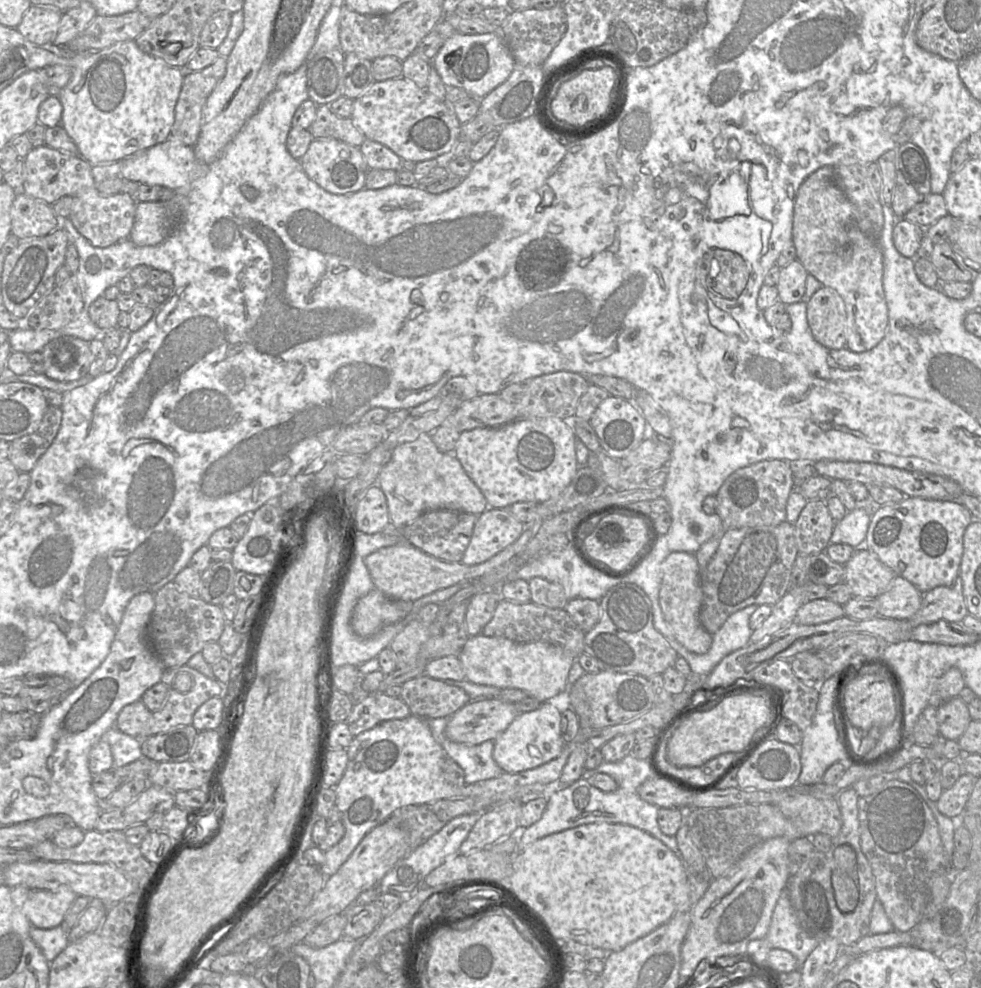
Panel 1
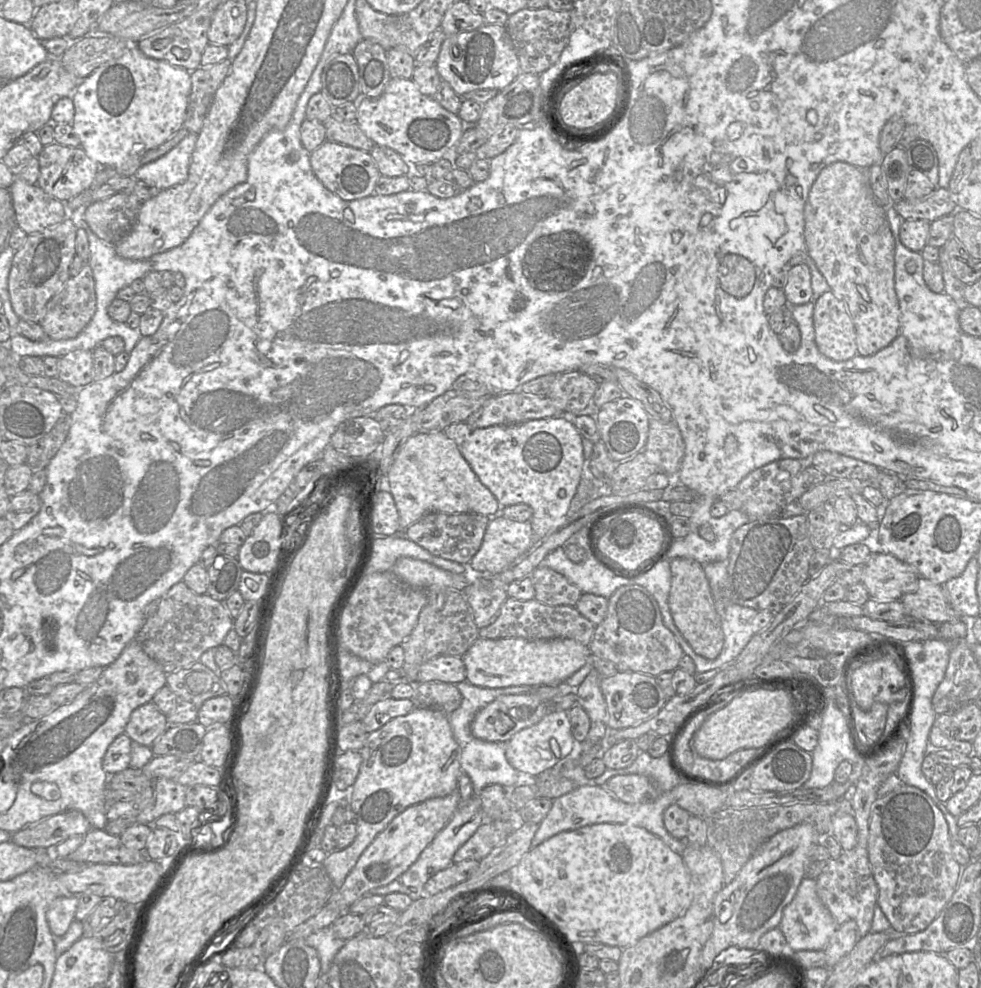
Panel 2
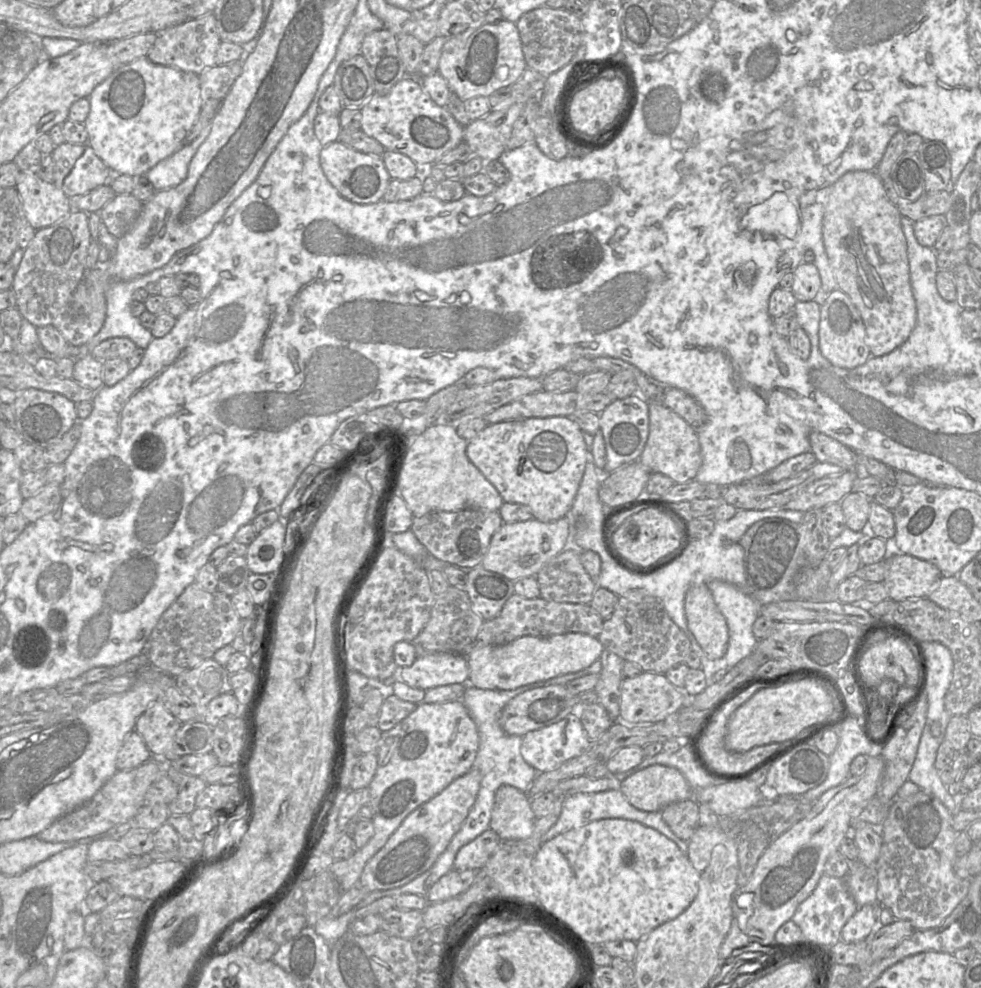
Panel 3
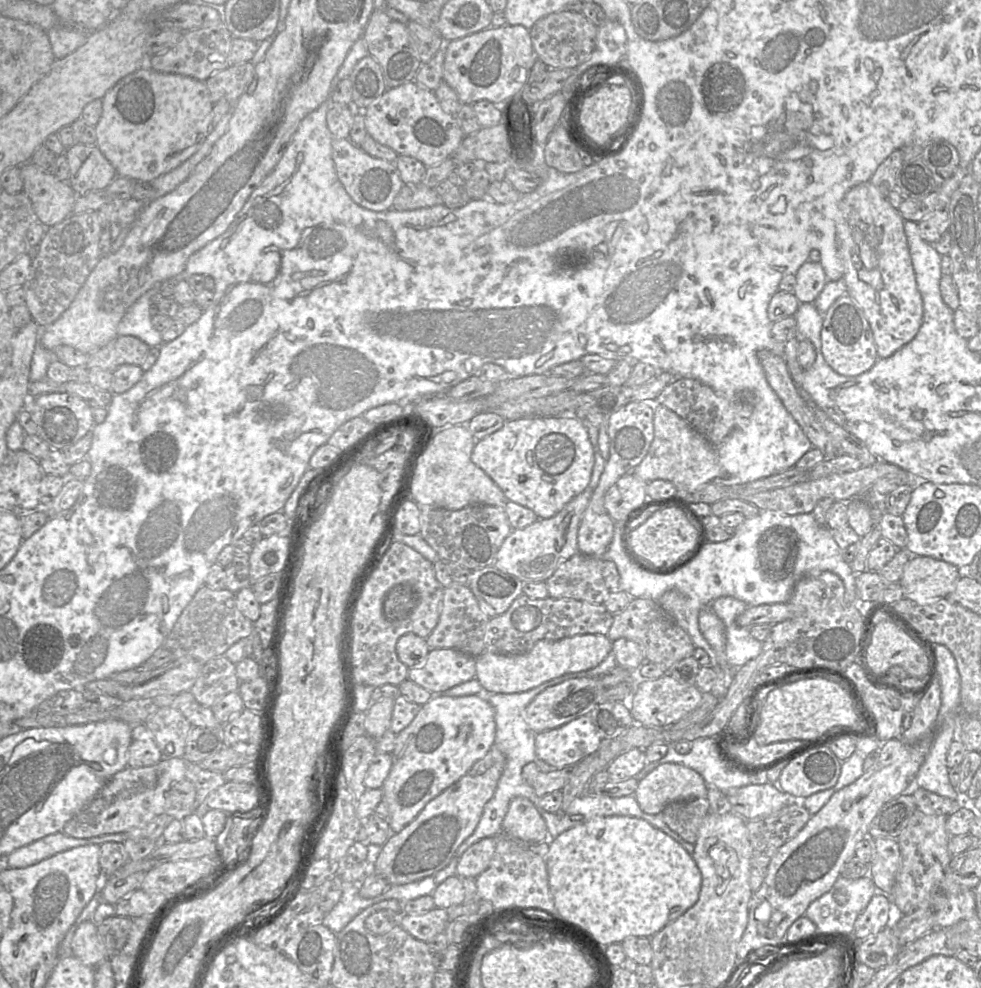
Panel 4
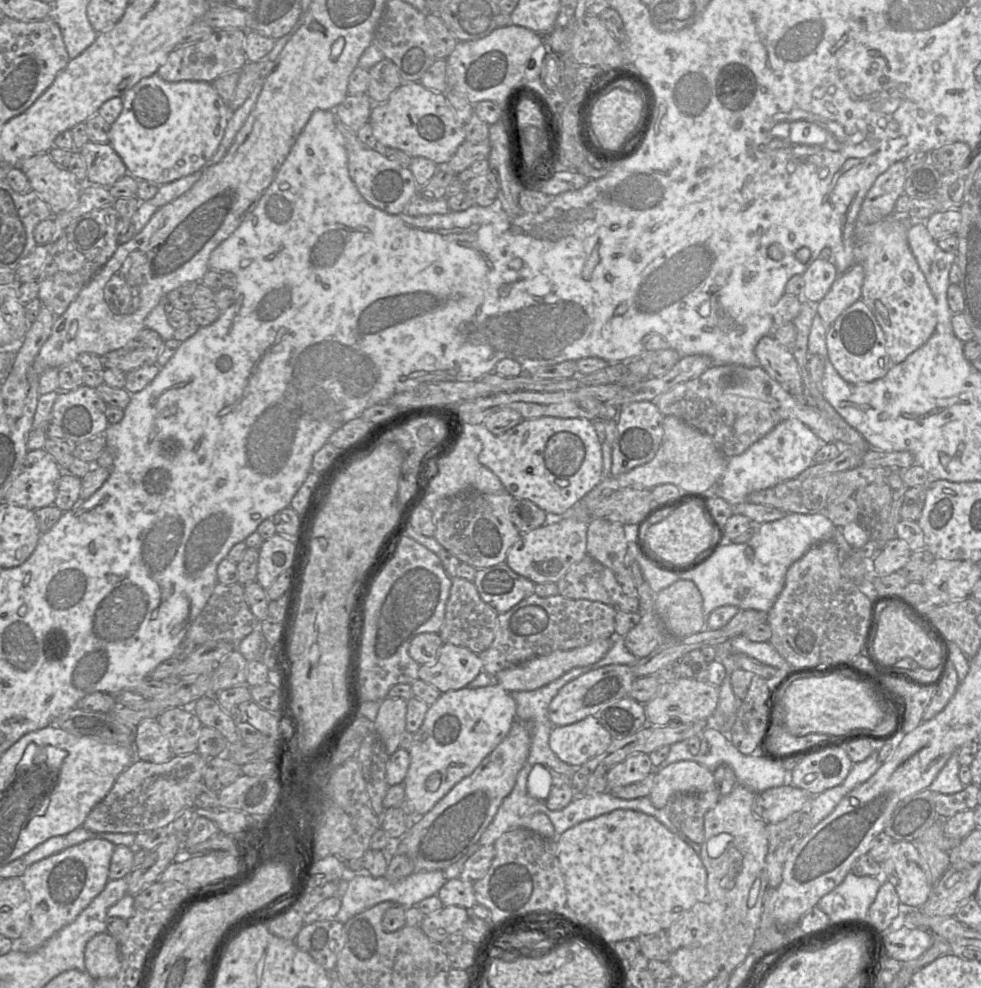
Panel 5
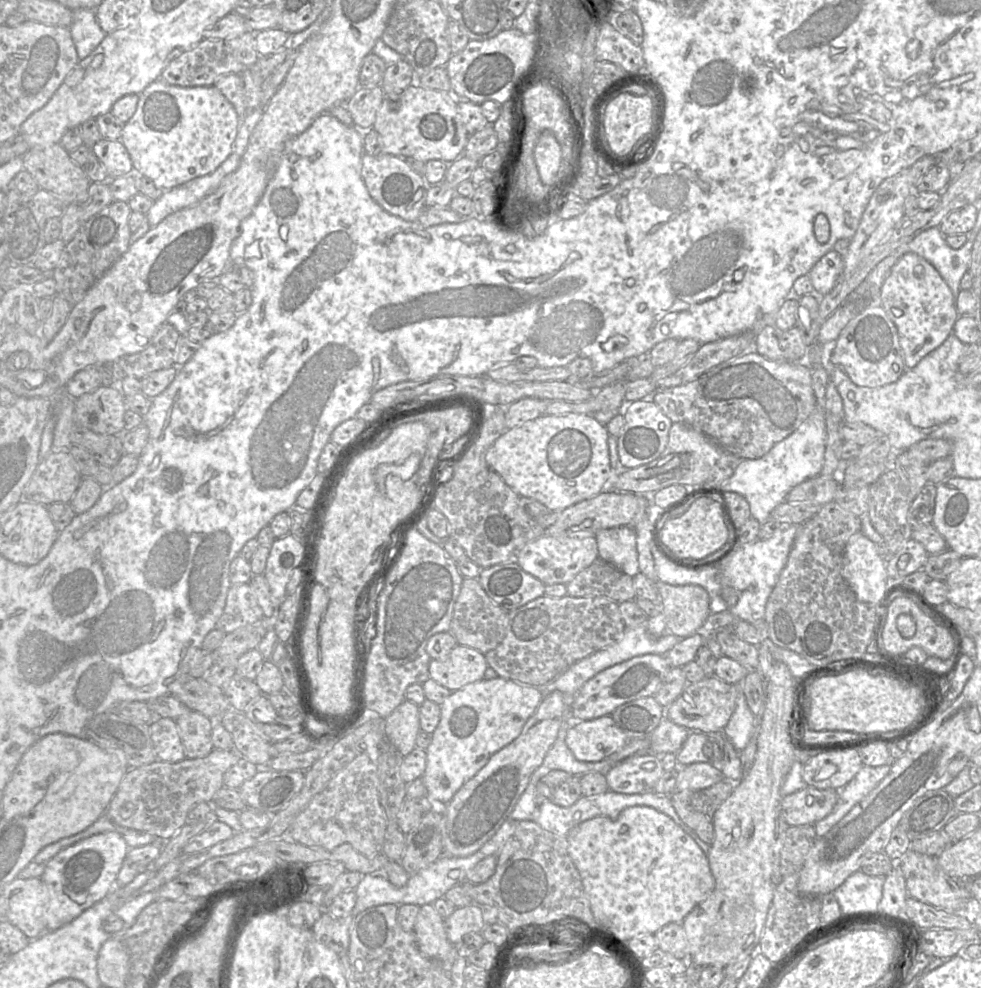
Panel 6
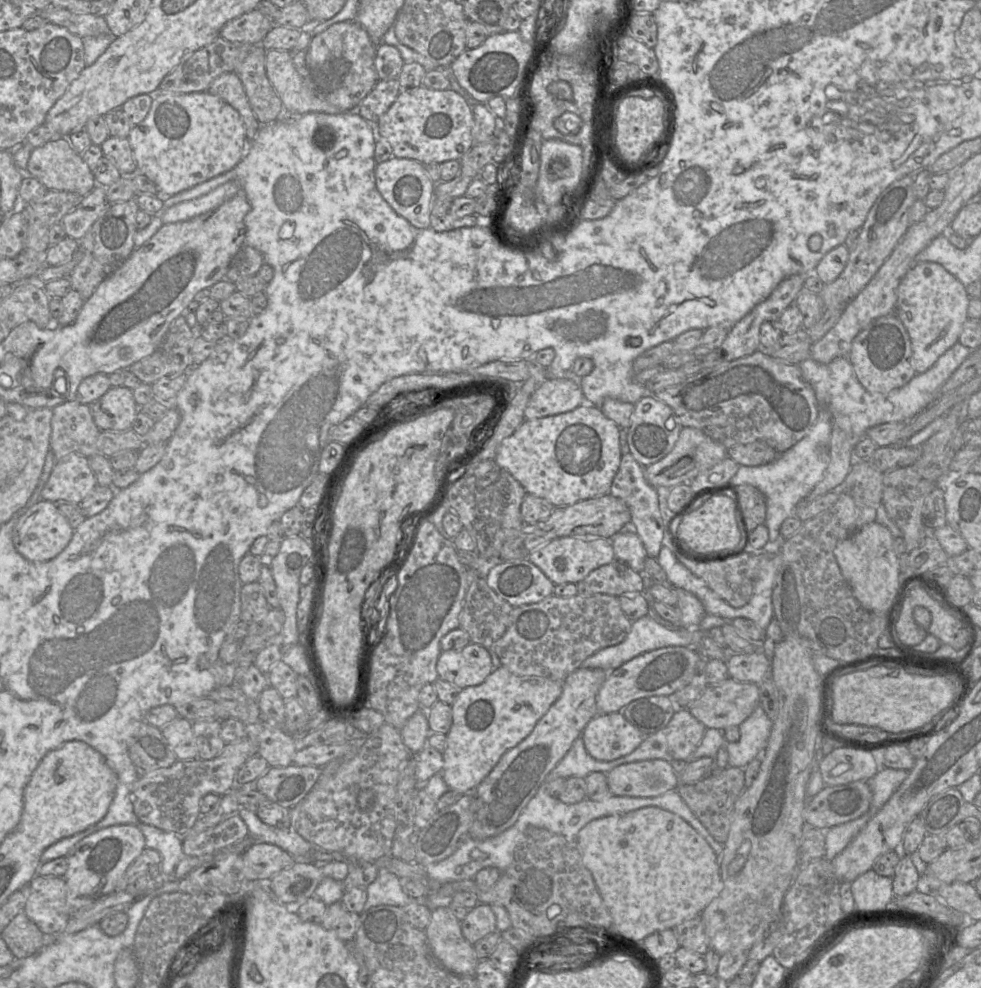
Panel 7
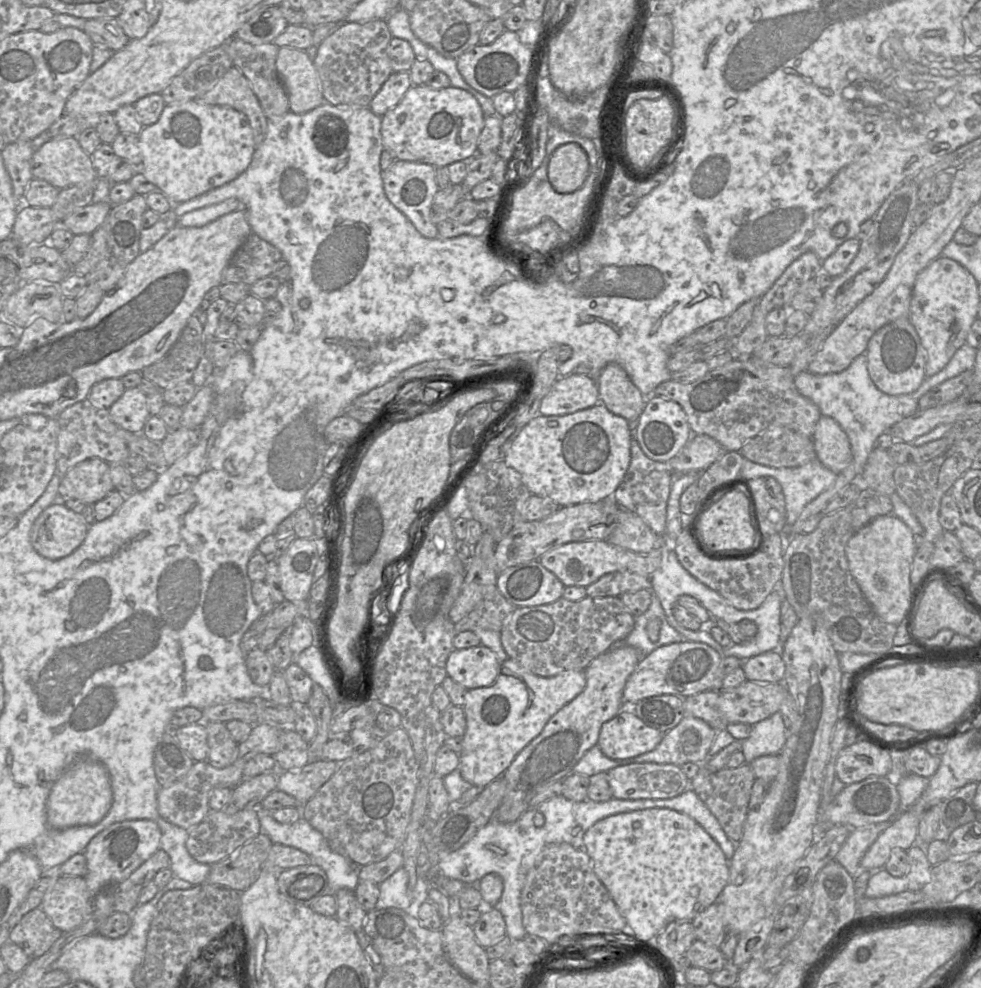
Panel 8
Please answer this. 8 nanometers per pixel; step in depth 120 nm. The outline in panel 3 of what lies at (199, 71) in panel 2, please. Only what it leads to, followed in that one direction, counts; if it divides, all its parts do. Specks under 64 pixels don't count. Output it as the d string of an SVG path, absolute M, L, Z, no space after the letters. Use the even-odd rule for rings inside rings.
M240 61L206 68L201 74L201 116L211 123L235 80L242 73Z

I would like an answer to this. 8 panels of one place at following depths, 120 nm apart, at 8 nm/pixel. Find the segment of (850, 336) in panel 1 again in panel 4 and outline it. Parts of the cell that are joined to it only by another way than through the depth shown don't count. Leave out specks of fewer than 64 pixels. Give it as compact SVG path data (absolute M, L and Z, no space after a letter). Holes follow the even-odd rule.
M868 180L852 186L836 215L836 239L844 266L847 294L863 309L879 359L892 356L917 335L923 321L923 301L916 284L904 219Z

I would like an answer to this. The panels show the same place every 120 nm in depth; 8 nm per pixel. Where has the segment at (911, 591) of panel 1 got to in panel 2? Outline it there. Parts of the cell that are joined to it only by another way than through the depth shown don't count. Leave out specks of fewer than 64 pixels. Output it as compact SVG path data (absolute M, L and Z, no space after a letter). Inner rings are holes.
M920 577L916 591L900 599L908 617L920 621L951 622L961 619L951 607L942 584Z

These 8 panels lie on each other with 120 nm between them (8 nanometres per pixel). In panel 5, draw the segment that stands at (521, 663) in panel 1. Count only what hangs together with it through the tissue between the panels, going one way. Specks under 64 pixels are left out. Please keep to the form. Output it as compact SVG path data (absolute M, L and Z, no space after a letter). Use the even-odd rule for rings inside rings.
M598 639L587 645L569 650L556 650L551 653L532 658L522 664L506 668L497 673L494 681L506 691L513 693L538 689L558 679L566 672L577 667L596 663L610 650L613 639Z

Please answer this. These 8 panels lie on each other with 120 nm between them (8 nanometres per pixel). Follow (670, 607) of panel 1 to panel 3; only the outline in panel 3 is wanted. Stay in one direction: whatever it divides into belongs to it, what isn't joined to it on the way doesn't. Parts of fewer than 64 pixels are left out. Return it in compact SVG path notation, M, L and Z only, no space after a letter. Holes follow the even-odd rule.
M695 584L684 602L687 625L709 659L721 659L728 646L728 626L707 584Z

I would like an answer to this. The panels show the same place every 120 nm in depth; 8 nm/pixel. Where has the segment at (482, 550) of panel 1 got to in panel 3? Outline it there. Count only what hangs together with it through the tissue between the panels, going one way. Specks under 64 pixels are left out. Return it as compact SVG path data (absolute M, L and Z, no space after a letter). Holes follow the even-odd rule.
M567 517L549 523L534 518L524 522L503 523L492 536L481 566L512 581L535 577L548 561L564 549L578 549L569 543L569 534L570 523Z

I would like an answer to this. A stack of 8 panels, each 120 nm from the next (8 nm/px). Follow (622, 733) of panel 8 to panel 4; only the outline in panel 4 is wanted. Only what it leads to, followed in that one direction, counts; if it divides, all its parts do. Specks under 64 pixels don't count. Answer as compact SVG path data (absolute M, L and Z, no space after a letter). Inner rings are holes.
M589 715L562 726L537 733L535 753L557 770L575 765L595 752L601 742Z

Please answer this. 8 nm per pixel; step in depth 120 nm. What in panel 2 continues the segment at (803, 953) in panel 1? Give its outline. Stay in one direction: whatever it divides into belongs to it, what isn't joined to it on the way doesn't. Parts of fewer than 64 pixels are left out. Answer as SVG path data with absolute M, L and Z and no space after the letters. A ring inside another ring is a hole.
M803 878L795 897L790 904L785 907L779 925L790 949L793 951L824 950L838 927L838 923L817 895L816 878Z

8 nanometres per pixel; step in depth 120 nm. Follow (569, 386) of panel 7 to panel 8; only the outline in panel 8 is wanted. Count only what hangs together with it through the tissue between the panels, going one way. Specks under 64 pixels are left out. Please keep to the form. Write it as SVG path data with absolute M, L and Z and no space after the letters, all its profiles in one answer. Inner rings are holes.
M575 372L559 377L543 397L539 414L556 416L574 413L600 403L597 380Z

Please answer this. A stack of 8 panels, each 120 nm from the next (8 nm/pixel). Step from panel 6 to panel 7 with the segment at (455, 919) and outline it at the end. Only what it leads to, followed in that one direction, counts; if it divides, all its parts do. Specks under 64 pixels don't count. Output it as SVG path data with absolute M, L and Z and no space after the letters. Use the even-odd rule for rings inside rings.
M479 903L470 909L460 925L463 936L471 944L476 943L489 933L497 931L496 916L491 906L486 903Z

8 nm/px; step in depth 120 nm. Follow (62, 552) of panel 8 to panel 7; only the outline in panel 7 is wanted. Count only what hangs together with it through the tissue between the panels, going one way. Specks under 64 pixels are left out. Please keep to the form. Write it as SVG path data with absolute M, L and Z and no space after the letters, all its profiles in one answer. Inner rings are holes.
M40 500L25 509L12 532L13 545L23 558L31 562L48 562L58 557L70 545L74 529L54 502Z

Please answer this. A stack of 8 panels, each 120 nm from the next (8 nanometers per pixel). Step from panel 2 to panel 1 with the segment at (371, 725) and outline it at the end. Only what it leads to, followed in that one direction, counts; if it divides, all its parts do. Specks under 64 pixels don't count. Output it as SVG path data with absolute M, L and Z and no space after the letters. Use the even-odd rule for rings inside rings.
M375 691L360 702L354 703L345 722L355 737L381 722L403 719L409 715L411 715L410 709L401 698Z

